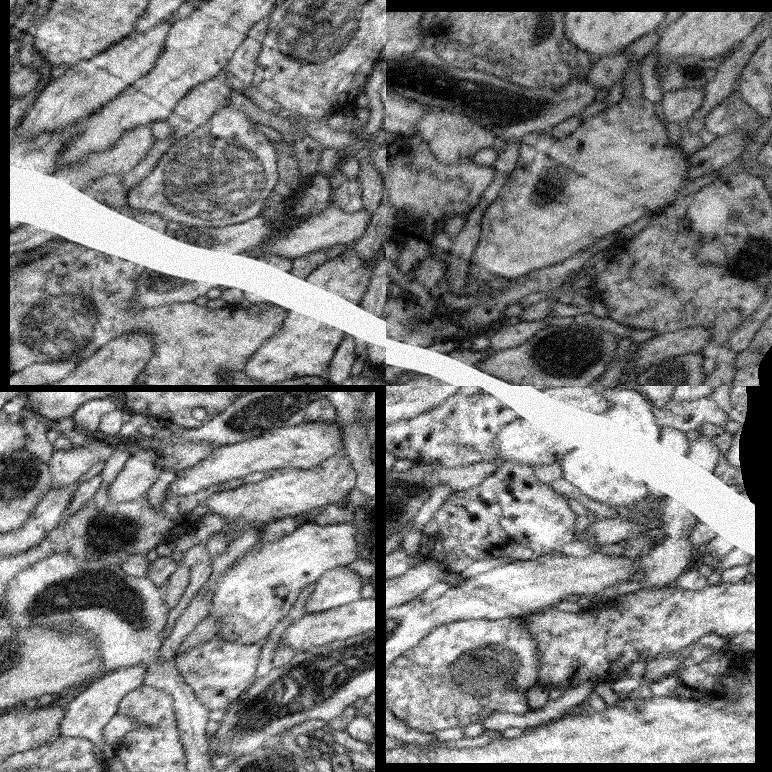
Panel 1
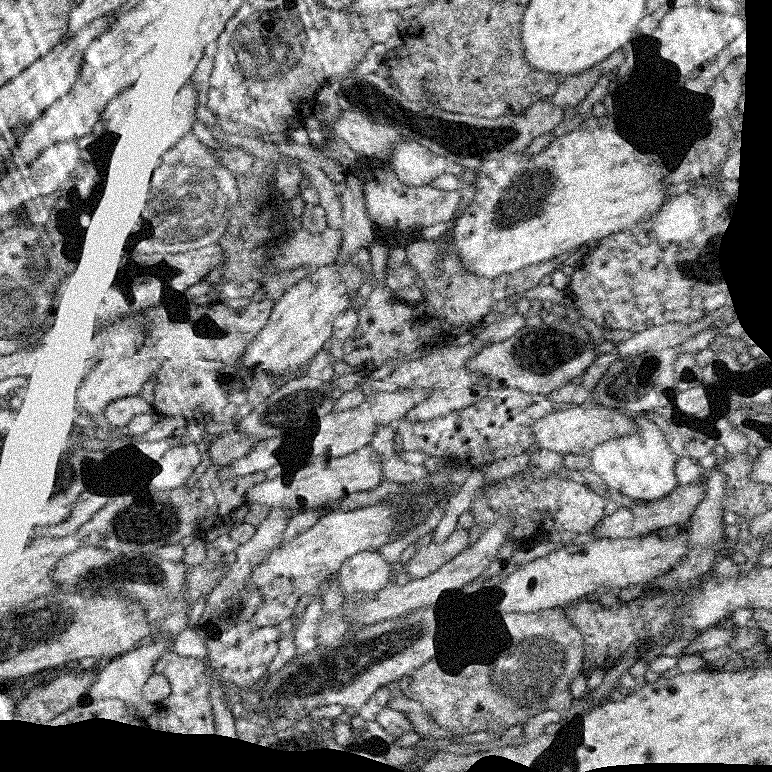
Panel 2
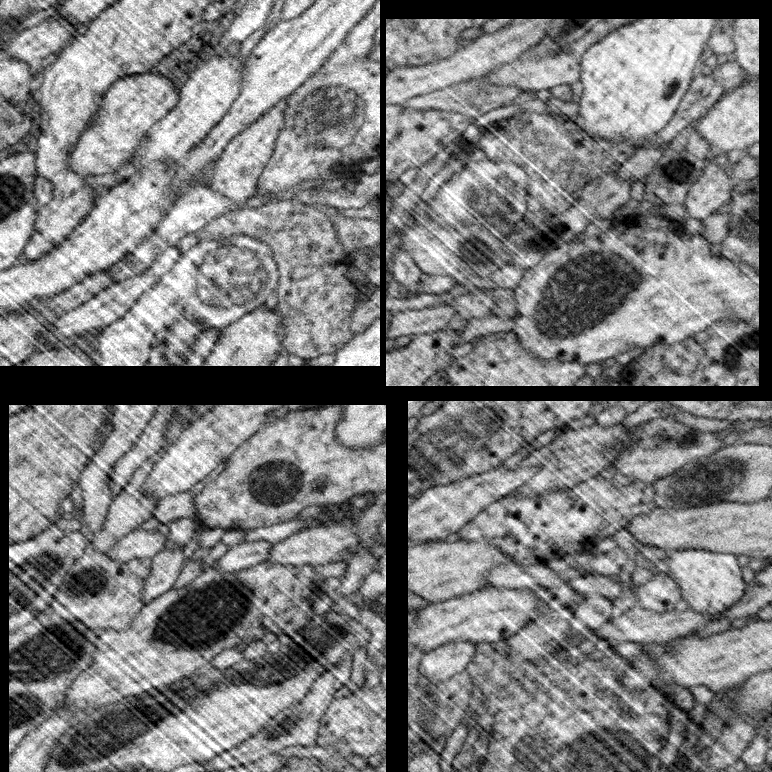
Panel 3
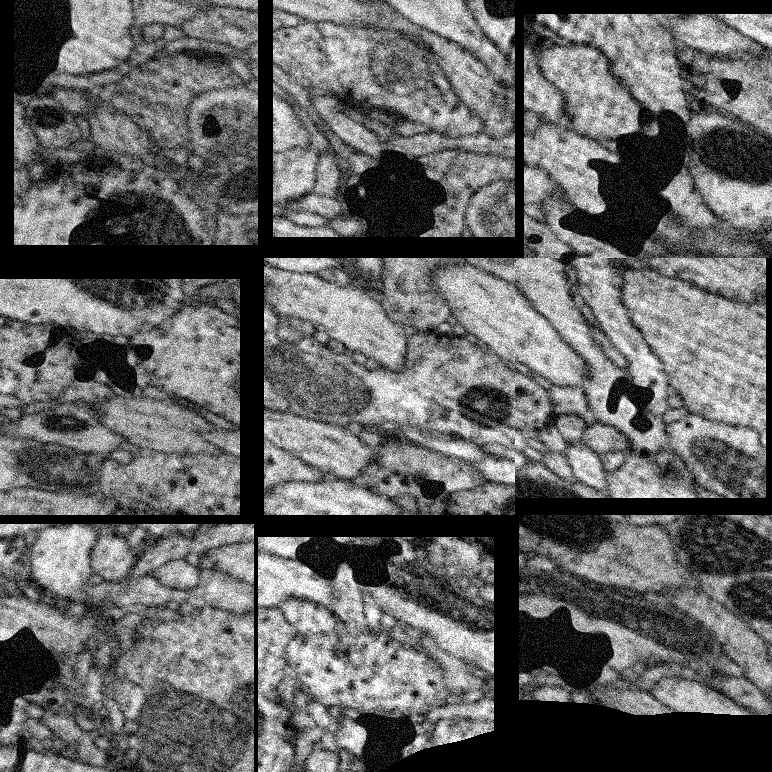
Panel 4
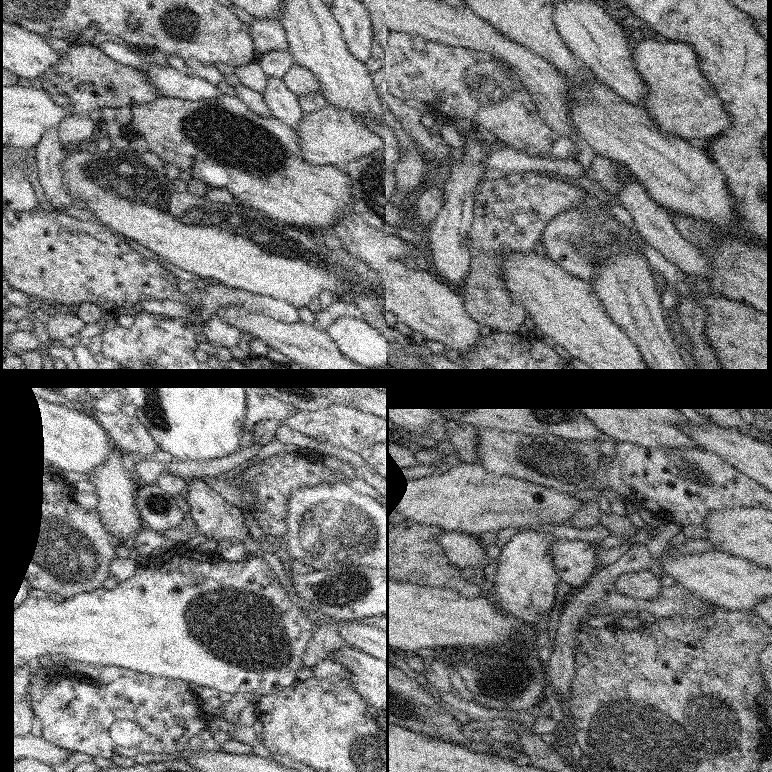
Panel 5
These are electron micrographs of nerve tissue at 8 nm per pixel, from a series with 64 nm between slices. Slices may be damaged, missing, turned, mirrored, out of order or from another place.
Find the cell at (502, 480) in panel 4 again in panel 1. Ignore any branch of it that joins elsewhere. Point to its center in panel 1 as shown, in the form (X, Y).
(136, 479)

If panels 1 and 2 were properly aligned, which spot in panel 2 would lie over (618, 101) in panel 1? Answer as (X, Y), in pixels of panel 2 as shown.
(583, 125)

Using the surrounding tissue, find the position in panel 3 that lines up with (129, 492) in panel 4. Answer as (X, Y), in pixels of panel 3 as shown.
(624, 514)

